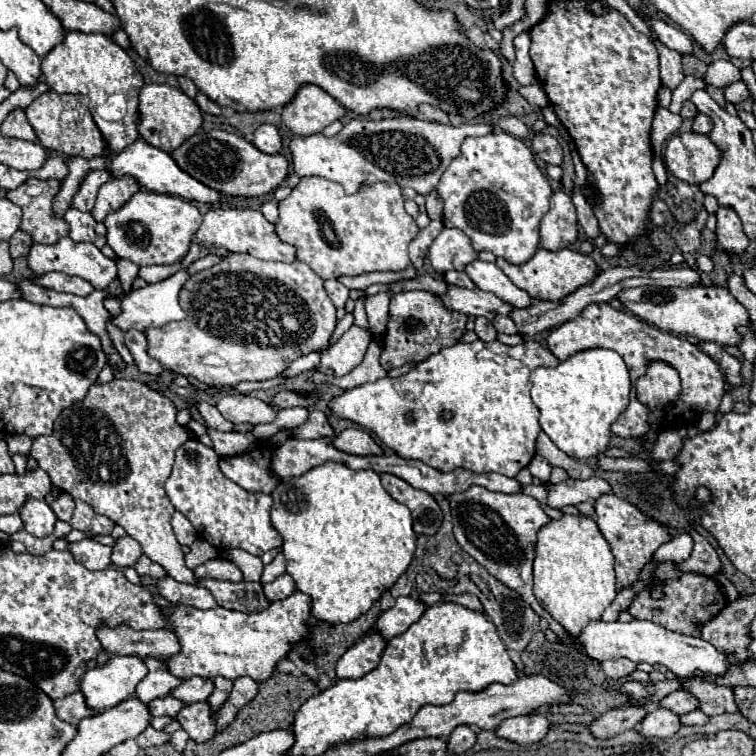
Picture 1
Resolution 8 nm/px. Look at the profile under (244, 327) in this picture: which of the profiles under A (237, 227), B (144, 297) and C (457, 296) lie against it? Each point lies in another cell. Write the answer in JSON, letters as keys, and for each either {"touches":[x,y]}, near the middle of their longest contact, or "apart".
{"A":{"touches":[260,258]},"B":{"touches":[181,308]},"C":"apart"}

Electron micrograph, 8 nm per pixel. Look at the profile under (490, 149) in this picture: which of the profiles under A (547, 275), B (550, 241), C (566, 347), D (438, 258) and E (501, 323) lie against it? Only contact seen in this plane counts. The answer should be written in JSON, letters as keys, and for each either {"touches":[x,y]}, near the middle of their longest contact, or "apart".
{"A":{"touches":[517,264]},"B":{"touches":[543,217]},"C":"apart","D":{"touches":[465,234]},"E":"apart"}

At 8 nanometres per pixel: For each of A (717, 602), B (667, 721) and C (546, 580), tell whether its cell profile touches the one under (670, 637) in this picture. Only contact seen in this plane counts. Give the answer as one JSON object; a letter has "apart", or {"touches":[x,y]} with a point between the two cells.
{"A":{"touches":[667,628]},"B":"apart","C":{"touches":[585,626]}}

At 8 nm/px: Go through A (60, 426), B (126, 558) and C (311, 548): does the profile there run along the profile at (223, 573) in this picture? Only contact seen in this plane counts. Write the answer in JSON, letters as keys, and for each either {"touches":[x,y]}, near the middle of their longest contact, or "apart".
{"A":{"touches":[194,576]},"B":"apart","C":"apart"}

